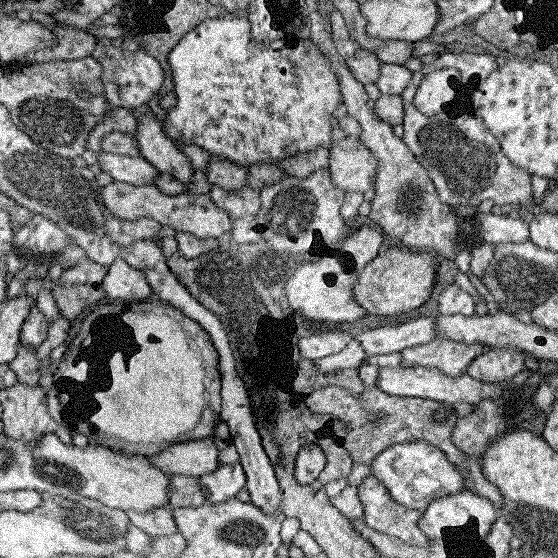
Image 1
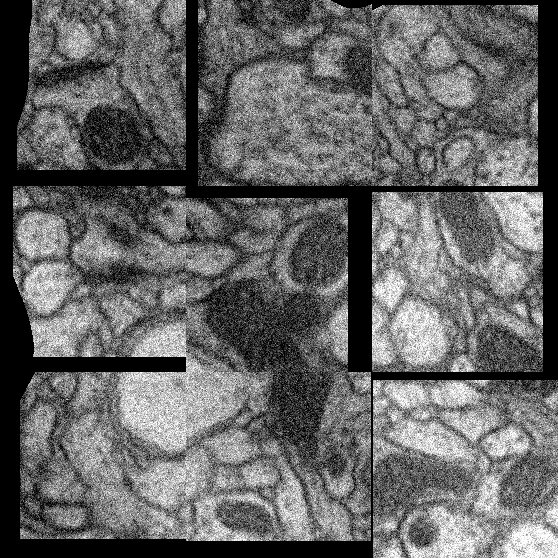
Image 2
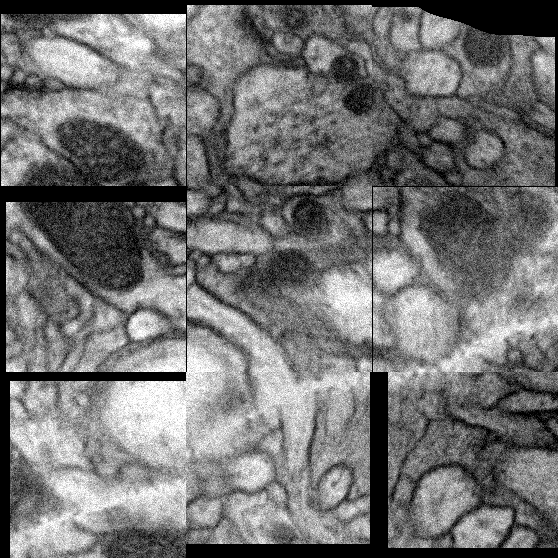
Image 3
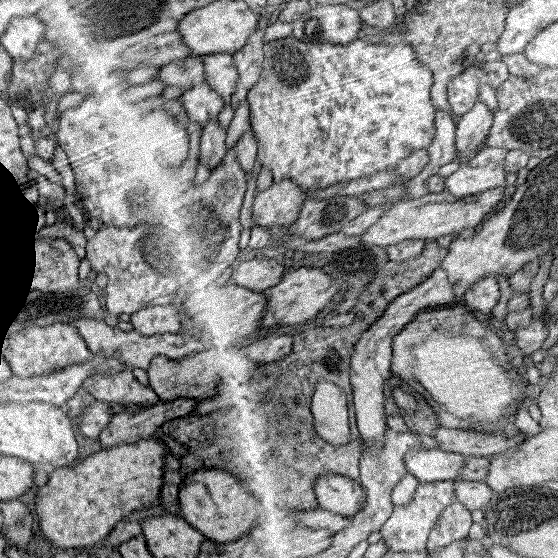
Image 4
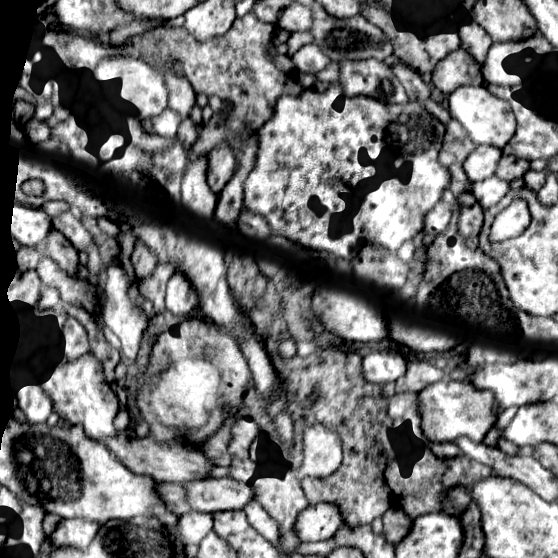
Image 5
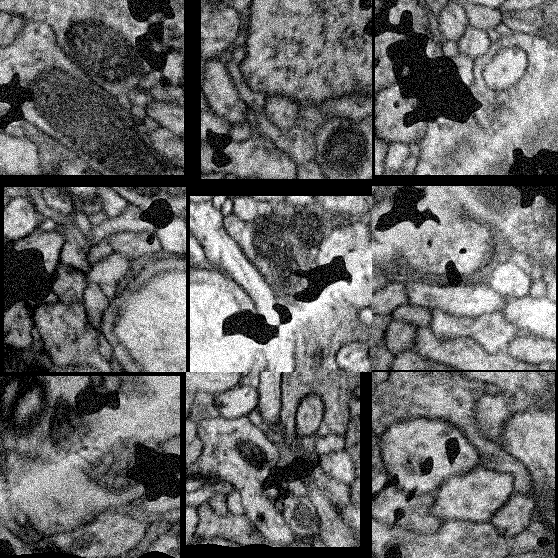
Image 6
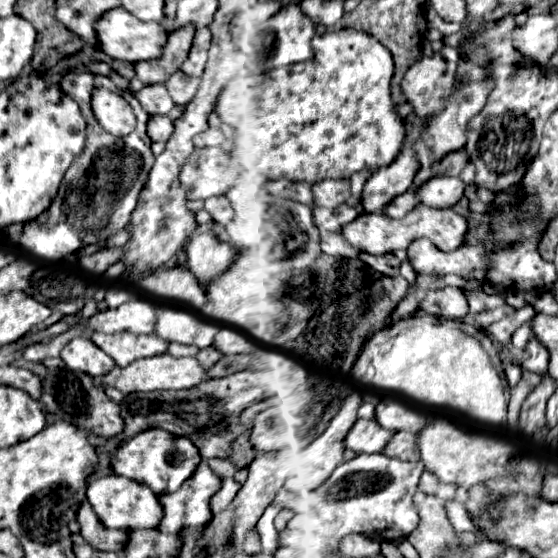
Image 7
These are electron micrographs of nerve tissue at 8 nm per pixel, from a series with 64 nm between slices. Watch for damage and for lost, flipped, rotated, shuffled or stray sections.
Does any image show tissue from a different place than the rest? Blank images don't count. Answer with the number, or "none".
none

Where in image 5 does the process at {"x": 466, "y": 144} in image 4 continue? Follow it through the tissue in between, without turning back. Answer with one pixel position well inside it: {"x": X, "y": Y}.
{"x": 195, "y": 195}

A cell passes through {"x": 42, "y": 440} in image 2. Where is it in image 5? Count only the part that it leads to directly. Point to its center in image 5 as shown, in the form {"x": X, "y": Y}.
{"x": 31, "y": 398}

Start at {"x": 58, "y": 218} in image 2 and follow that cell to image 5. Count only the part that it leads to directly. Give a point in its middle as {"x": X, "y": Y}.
{"x": 29, "y": 226}

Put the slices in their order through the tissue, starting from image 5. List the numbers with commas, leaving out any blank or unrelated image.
5, 4, 3, 6, 1, 7, 2

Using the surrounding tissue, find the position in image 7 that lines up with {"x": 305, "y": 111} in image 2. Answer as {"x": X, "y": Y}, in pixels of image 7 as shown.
{"x": 322, "y": 94}

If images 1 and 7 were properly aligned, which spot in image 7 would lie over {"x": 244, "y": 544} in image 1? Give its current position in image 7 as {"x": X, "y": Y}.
{"x": 346, "y": 500}

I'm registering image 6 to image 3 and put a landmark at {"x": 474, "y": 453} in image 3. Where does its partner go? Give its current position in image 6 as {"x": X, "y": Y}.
{"x": 463, "y": 408}

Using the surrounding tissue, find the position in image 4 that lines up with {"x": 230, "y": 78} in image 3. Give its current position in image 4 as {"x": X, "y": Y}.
{"x": 438, "y": 56}

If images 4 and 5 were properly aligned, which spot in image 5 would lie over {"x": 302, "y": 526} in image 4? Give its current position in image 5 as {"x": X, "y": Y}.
{"x": 357, "y": 549}

